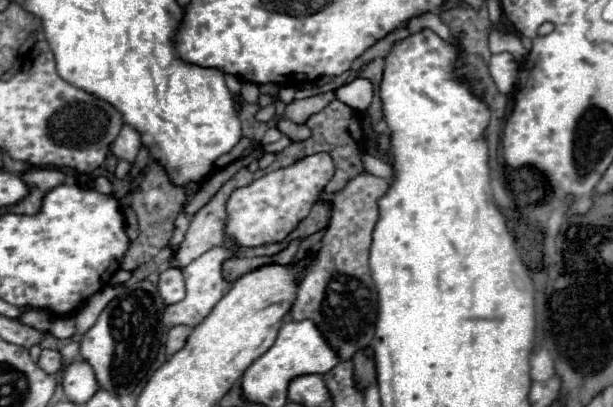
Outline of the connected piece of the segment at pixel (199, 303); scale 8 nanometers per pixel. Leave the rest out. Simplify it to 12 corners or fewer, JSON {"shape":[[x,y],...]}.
{"shape":[[214,246],[182,270],[186,298],[166,306],[166,328],[196,326],[226,292],[222,264]]}

